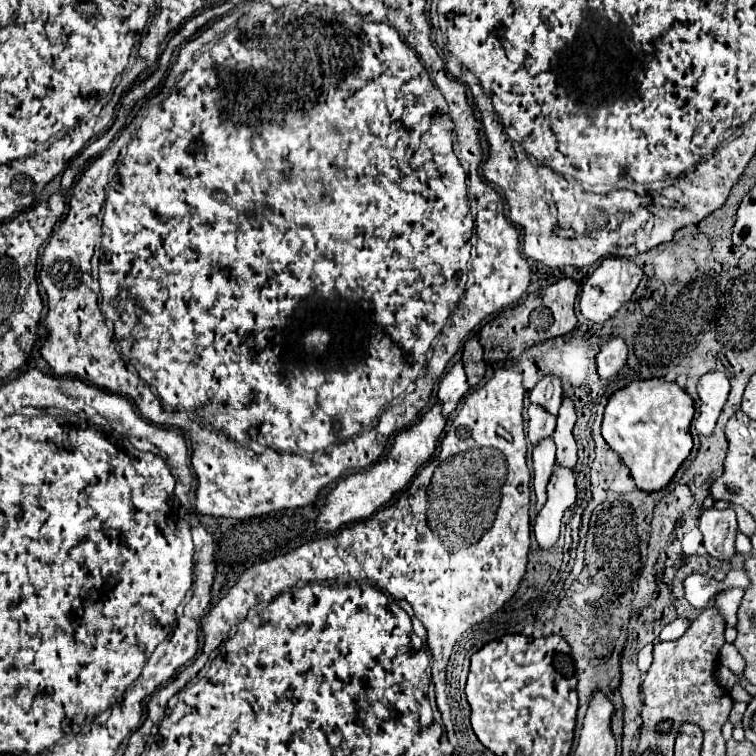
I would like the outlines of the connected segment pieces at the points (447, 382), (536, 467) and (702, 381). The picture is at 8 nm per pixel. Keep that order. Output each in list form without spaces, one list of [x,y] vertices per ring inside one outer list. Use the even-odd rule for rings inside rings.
[[[457,363],[451,367],[451,371],[441,379],[439,389],[437,389],[437,399],[441,401],[443,409],[441,415],[447,419],[451,411],[455,411],[457,403],[467,395],[469,385],[467,385],[467,377],[463,371],[463,365]]]
[[[553,439],[541,441],[541,445],[533,447],[533,489],[535,489],[535,495],[537,495],[537,503],[535,503],[537,511],[547,501],[545,487],[549,483],[553,467],[555,467],[555,445],[553,445]]]
[[[711,371],[699,377],[697,381],[697,395],[699,395],[699,417],[695,419],[695,429],[701,435],[713,433],[713,427],[719,419],[719,413],[729,395],[729,379],[725,373]]]

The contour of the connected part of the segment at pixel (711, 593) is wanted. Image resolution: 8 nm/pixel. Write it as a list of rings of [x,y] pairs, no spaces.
[[[695,573],[695,575],[689,575],[689,577],[685,579],[683,587],[685,587],[685,599],[689,601],[689,605],[695,607],[695,609],[705,609],[707,603],[709,603],[717,593],[721,593],[721,591],[725,591],[725,589],[729,589],[729,587],[735,587],[735,585],[731,585],[727,577],[725,577],[725,581],[721,583],[721,581],[715,581],[713,577],[709,577],[709,575],[699,575],[699,573]]]

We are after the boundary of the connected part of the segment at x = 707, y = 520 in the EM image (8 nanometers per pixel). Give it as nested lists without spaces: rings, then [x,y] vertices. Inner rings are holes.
[[[715,507],[705,509],[699,517],[699,529],[703,533],[703,547],[707,549],[707,553],[719,561],[729,561],[733,559],[733,555],[737,553],[735,549],[735,535],[737,535],[737,519],[735,519],[735,511],[733,509],[721,509],[717,511]]]

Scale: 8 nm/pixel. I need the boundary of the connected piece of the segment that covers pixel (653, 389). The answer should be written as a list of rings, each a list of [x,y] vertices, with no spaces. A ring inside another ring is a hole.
[[[665,379],[633,381],[609,397],[601,433],[607,445],[629,467],[635,485],[645,493],[655,493],[669,485],[693,447],[689,433],[693,415],[693,399],[677,383],[667,383]]]

